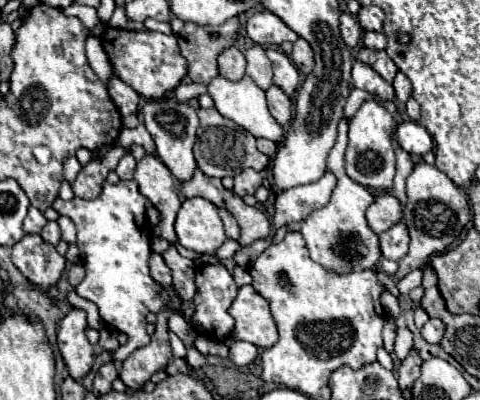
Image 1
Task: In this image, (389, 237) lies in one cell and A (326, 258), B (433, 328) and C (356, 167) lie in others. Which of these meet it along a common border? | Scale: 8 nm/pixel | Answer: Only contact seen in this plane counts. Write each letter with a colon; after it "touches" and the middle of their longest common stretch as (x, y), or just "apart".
A: touches (380, 247)
B: apart
C: apart

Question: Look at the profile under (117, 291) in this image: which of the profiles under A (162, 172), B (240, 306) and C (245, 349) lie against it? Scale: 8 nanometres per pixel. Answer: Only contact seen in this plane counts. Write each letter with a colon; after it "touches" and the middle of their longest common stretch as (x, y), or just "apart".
A: touches (140, 190)
B: apart
C: apart

